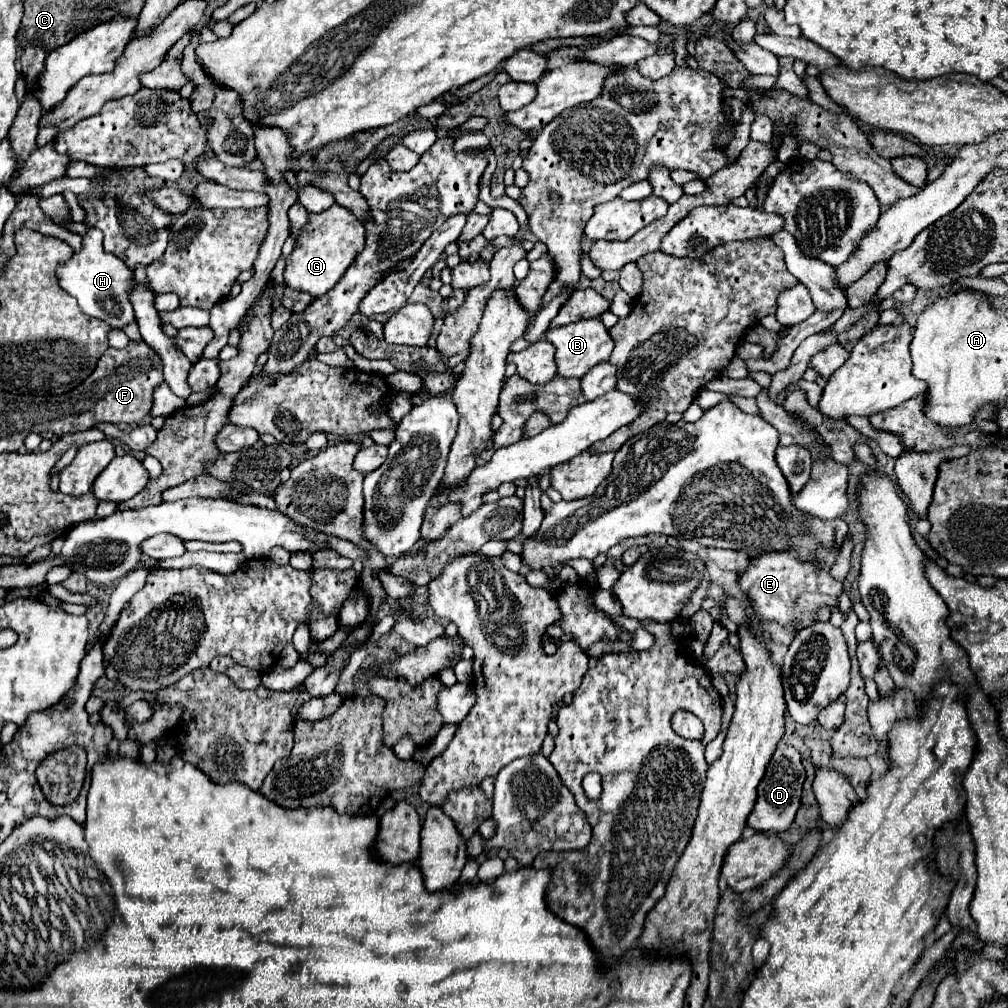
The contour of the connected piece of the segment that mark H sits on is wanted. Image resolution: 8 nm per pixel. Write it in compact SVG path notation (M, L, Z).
M90 229L82 235L82 249L74 251L66 263L60 263L56 273L60 289L76 297L86 315L106 321L112 329L124 329L132 321L132 303L128 299L132 271L116 255L108 255L102 249L102 233L98 229Z

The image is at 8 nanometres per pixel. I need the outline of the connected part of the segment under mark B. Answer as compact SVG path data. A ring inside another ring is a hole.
M586 319L586 321L576 321L572 325L566 325L566 327L548 329L544 339L556 347L556 367L558 367L558 373L564 377L580 379L596 363L608 361L608 357L612 353L612 339L600 319Z

